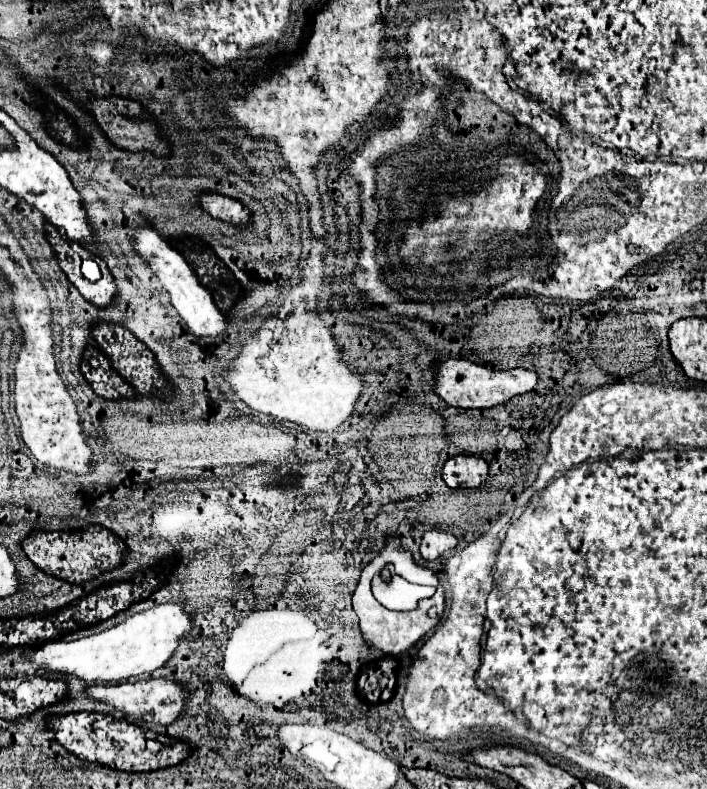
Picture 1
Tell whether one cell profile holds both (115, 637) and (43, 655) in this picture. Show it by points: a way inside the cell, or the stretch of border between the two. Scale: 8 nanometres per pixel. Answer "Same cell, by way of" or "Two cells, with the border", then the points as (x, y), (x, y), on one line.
Same cell, by way of (79, 653)

